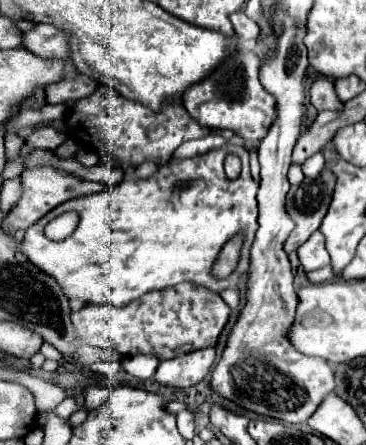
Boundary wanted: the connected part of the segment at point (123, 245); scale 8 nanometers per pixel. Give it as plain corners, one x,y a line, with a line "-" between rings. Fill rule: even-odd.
226,144
220,150
210,150
204,156
186,158
186,160
172,160
168,164
158,166
158,172
146,180
128,178
122,180
118,186
90,194
80,196
76,200
64,202
52,212
48,212
40,222
32,224
24,240
18,244
24,256
36,264
36,268
44,270
48,276
54,276
54,280
60,284
64,294
72,300
78,298
86,304
108,304
108,306
126,306
132,300
140,298
146,292
172,288
182,282
190,282
194,286
204,286
216,294
220,294
226,288
238,290
240,284
248,278
250,268
250,246
254,242
254,234
258,230
258,202
256,202
258,184
250,176
248,166
248,152
242,146
-
228,154
236,154
242,160
242,174
236,180
230,180
224,174
224,158
-
74,210
80,216
78,228
74,234
62,242
52,242
44,236
44,226
60,216
62,212
-
244,232
244,246
242,256
236,272
226,280
214,280
210,276
212,264
216,262
222,246
226,240
230,240
234,234

